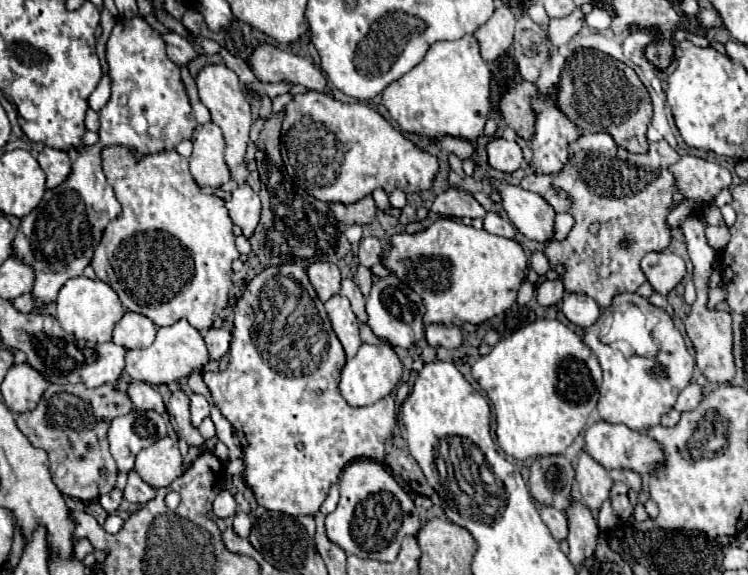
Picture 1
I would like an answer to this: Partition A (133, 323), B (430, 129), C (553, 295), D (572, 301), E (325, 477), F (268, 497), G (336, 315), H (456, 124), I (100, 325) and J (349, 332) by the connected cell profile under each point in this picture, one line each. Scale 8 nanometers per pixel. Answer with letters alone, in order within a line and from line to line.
A
B H
C
D
E F
G J
I

